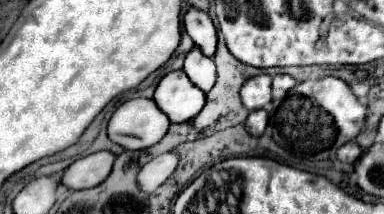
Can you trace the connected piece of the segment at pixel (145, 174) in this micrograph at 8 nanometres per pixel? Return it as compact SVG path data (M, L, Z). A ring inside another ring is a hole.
M176 153L158 155L152 161L148 161L146 165L142 165L142 169L138 171L138 177L136 177L140 191L146 191L146 195L154 193L174 173L176 165L178 165Z

